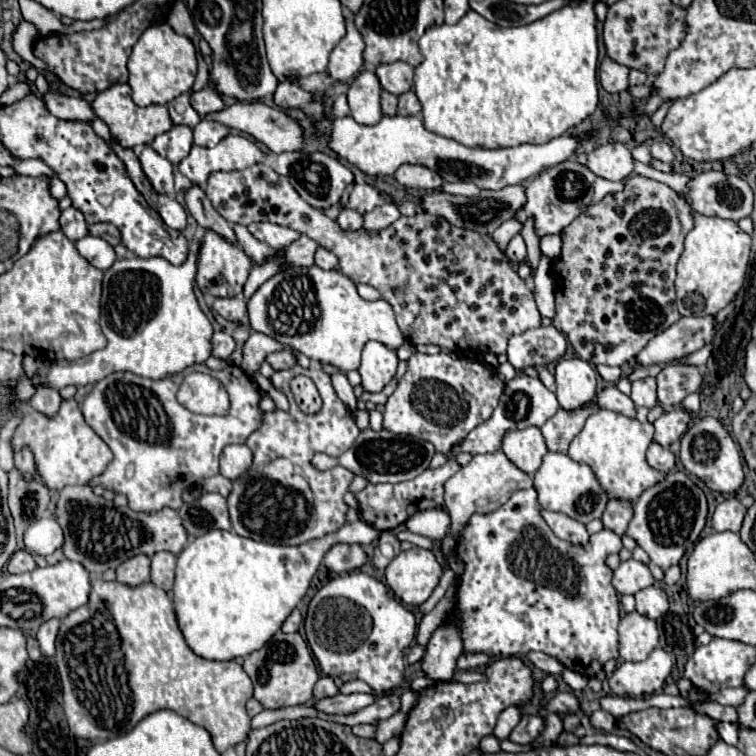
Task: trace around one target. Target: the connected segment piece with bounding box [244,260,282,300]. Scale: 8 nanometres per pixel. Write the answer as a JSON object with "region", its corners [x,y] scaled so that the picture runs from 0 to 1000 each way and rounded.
{"region":[[[360,344],[354,349],[347,349],[347,352],[333,354],[331,368],[328,368],[325,378],[323,378],[323,394],[328,397],[357,365],[362,365],[365,360],[370,360],[370,352],[373,352],[373,344]]]}

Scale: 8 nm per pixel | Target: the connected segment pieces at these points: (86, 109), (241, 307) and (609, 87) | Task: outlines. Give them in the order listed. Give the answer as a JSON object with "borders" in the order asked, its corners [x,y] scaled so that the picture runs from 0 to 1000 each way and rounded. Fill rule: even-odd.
{"borders":[[[[63,119],[61,124],[50,124],[53,132],[61,138],[66,151],[82,156],[82,159],[108,159],[119,161],[124,156],[122,140],[111,127],[85,127],[77,122]]],[[[283,394],[280,407],[299,423],[320,423],[325,415],[325,399],[317,394]]],[[[799,77],[794,85],[794,111],[807,124],[831,119],[831,90]]]]}

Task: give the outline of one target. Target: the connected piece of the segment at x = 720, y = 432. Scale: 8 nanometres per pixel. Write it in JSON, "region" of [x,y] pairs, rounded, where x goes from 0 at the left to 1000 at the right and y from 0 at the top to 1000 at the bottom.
{"region":[[[918,553],[918,558],[899,582],[899,611],[910,627],[923,630],[944,651],[966,653],[974,651],[984,638],[979,595],[960,571],[960,566],[947,553],[929,553],[929,556]]]}

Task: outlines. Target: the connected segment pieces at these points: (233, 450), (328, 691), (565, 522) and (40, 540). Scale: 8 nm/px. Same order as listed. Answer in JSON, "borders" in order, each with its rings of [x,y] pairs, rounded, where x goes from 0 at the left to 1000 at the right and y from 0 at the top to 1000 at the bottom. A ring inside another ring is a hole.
{"borders":[[[[302,587],[291,603],[291,627],[312,635],[333,614],[333,598],[325,587]]],[[[434,894],[421,897],[421,902],[415,907],[415,923],[431,923],[431,921],[442,921],[442,918],[447,918],[442,899],[434,897]]],[[[714,675],[714,683],[722,688],[722,693],[728,696],[728,701],[757,720],[775,720],[778,714],[778,704],[772,698],[770,690],[751,685],[749,680],[738,680],[738,677],[728,677],[728,675]]],[[[69,683],[48,688],[32,704],[32,725],[53,735],[69,733],[82,725],[82,698],[77,698],[77,690]]]]}

